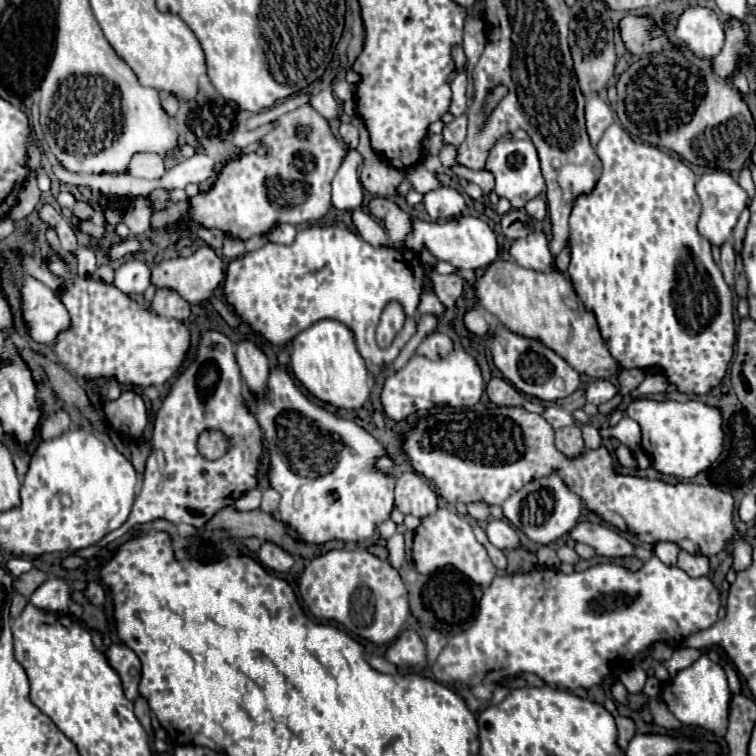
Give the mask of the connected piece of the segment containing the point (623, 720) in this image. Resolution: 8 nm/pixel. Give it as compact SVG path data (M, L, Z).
M617 717L615 721L617 721L617 731L619 731L619 745L623 749L627 749L629 741L635 735L635 723L633 723L631 717Z

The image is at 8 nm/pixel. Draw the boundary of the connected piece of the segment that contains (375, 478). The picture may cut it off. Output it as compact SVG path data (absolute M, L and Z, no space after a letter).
M281 367L271 369L269 387L265 389L265 399L253 401L249 409L255 413L269 449L271 449L271 469L269 481L275 491L281 493L279 519L289 525L289 533L295 539L307 543L325 543L331 539L343 541L363 541L375 533L375 527L385 521L393 509L393 487L395 479L373 467L373 463L383 455L381 443L369 435L363 427L353 421L339 419L323 407L311 403Z

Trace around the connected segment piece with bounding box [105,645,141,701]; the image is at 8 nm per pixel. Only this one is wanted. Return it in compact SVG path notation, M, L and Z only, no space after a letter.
M111 645L105 651L105 657L109 665L113 665L113 669L117 669L117 675L121 677L125 687L125 697L129 697L129 701L135 701L139 697L137 685L141 679L141 663L137 655L125 645Z

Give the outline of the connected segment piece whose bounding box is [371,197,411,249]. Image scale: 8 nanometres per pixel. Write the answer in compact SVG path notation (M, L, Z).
M373 197L371 211L375 219L383 221L387 229L387 237L389 237L389 247L403 249L403 241L407 233L411 231L409 215L395 201L385 199L385 197Z

